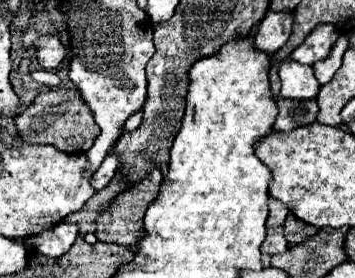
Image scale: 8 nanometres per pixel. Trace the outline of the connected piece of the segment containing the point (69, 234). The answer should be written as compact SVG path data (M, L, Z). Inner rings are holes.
M59 223L57 227L51 227L49 231L43 231L41 235L33 235L25 239L25 247L35 249L47 257L61 257L65 251L71 249L77 235L79 235L77 225Z

